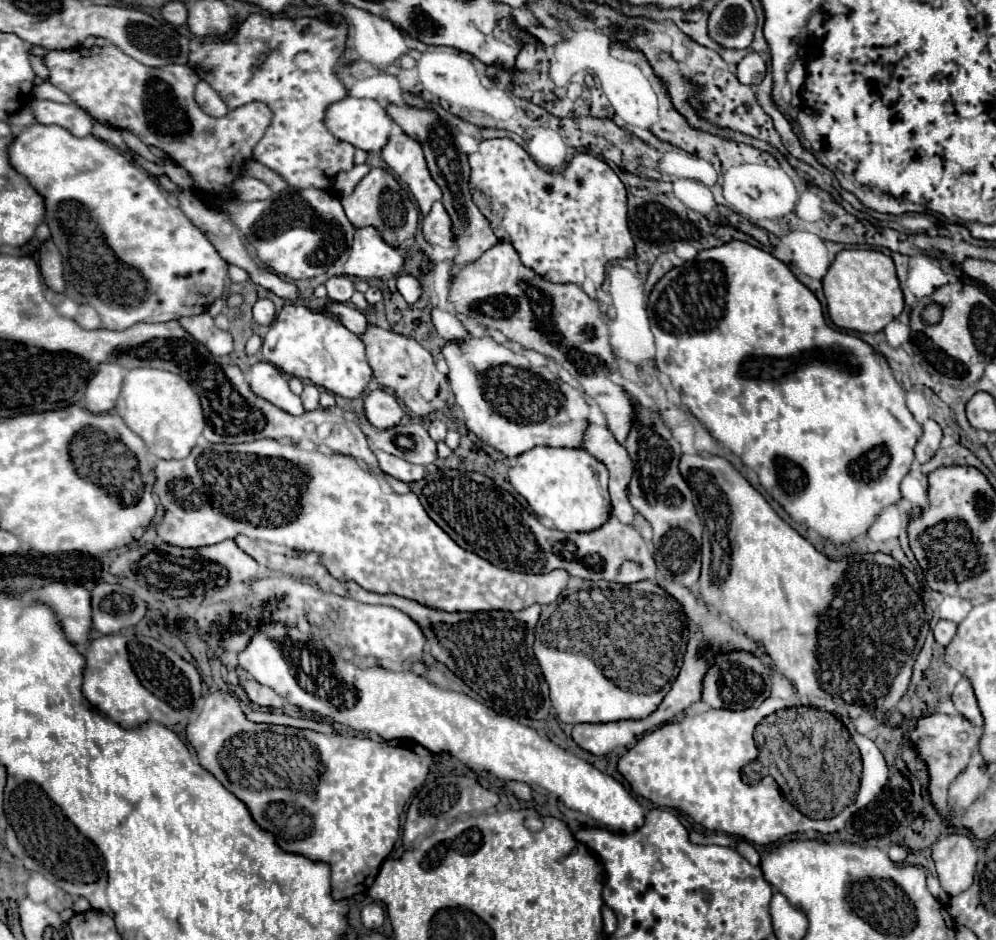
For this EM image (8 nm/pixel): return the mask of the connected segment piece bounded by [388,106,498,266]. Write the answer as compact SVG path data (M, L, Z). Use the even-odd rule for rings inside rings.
M388 106L388 114L412 140L422 144L430 176L434 178L434 182L442 190L442 204L444 204L444 208L446 208L446 212L452 220L452 234L454 234L454 246L456 246L456 256L452 258L450 266L466 266L466 264L478 260L488 248L492 248L498 242L498 238L494 236L486 216L482 216L480 208L472 200L468 156L458 150L458 146L454 142L454 136L440 122L436 112L402 108L402 106Z

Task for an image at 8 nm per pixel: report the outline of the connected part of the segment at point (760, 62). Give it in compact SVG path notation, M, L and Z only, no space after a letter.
M756 52L744 56L736 66L736 78L740 84L746 84L746 86L758 86L764 74L766 74L764 58Z

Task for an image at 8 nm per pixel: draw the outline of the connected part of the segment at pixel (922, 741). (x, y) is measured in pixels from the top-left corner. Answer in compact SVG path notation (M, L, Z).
M930 714L930 716L918 716L914 728L908 734L908 740L914 744L916 754L920 756L922 762L926 762L930 784L928 784L928 794L936 810L946 816L946 798L948 798L948 786L950 782L966 768L970 754L974 746L978 744L978 736L974 732L974 726L960 714Z

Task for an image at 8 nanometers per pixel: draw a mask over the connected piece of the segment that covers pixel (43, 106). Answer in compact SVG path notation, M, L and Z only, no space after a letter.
M32 100L30 106L40 124L58 124L74 136L86 136L92 132L90 118L78 106L58 104L50 100Z

